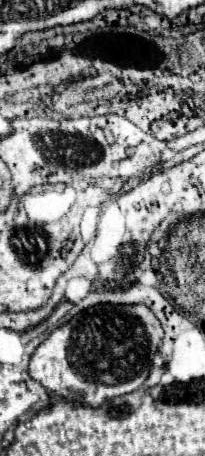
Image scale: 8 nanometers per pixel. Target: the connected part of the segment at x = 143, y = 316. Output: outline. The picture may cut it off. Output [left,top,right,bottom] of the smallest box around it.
[28,305,162,407]

